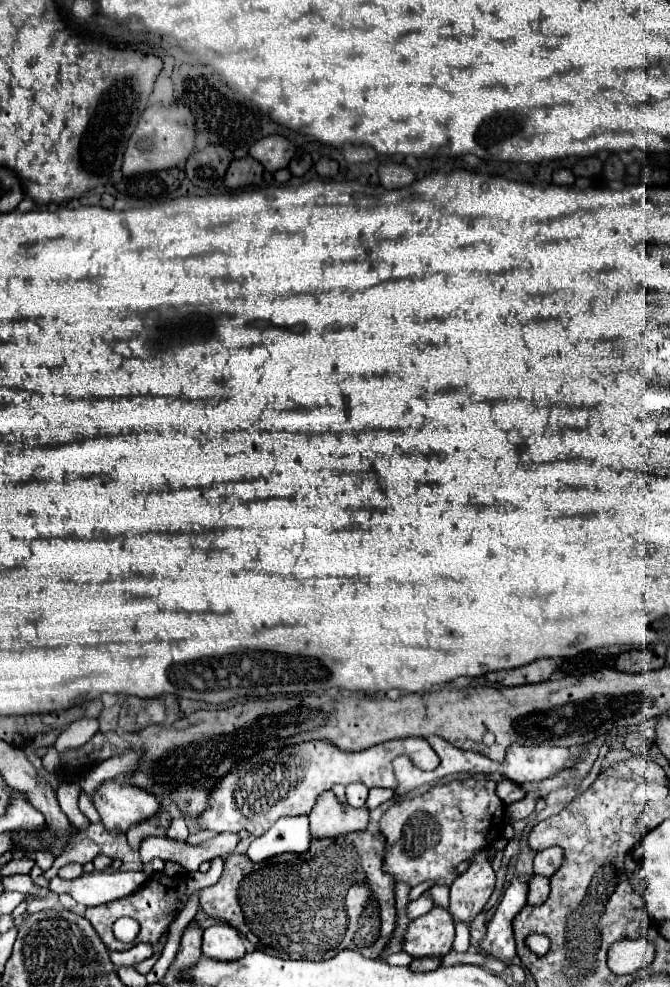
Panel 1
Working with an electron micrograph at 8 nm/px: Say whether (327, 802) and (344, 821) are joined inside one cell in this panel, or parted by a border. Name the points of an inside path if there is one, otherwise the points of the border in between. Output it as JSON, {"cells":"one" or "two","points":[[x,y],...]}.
{"cells":"one","points":[[335,816]]}

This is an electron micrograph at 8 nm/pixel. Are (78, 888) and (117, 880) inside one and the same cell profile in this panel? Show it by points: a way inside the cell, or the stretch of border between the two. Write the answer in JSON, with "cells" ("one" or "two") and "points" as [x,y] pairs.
{"cells":"one","points":[[97,888]]}

